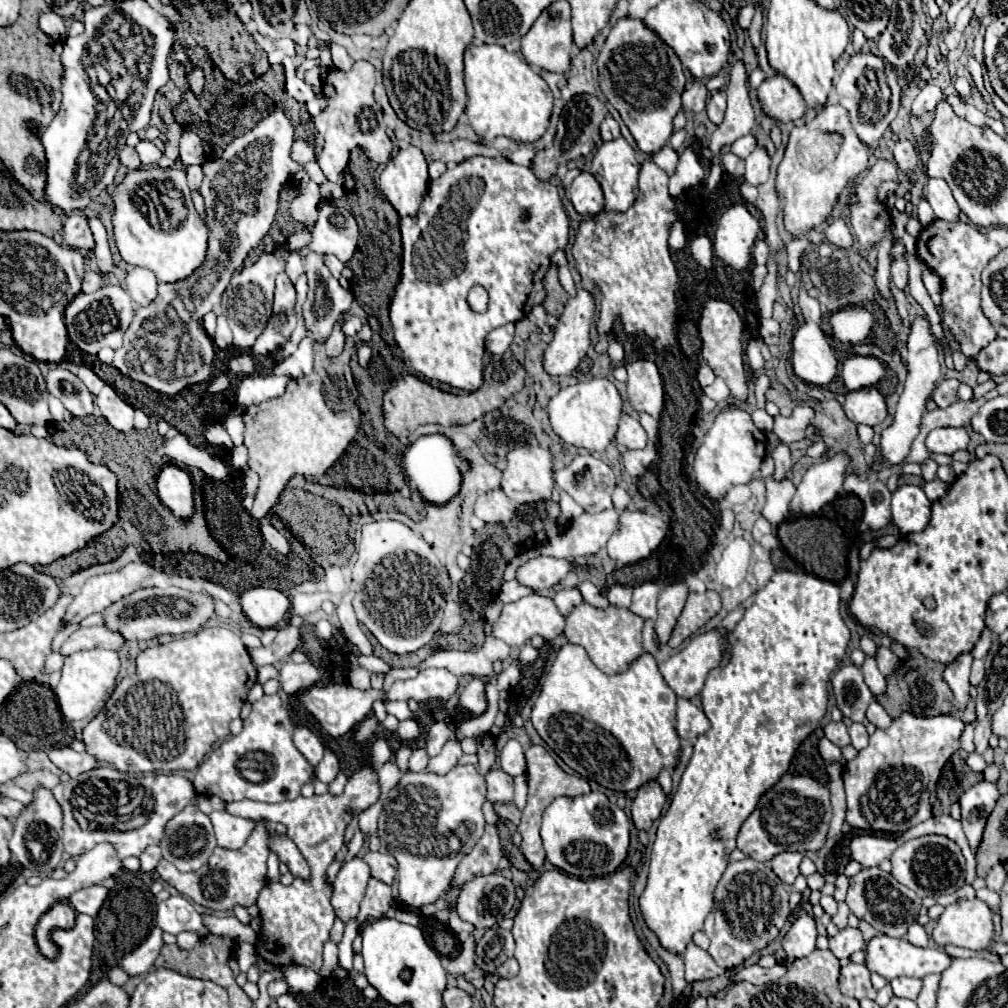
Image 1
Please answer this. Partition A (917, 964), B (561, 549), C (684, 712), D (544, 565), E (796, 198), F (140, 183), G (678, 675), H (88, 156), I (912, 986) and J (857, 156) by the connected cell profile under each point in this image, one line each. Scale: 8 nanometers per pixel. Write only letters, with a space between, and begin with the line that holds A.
A
B
C
D
E J
F
G
H
I

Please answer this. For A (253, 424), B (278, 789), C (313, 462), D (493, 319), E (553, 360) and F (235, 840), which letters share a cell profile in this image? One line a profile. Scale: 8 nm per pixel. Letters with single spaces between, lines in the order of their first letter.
A C
B
D
E
F

